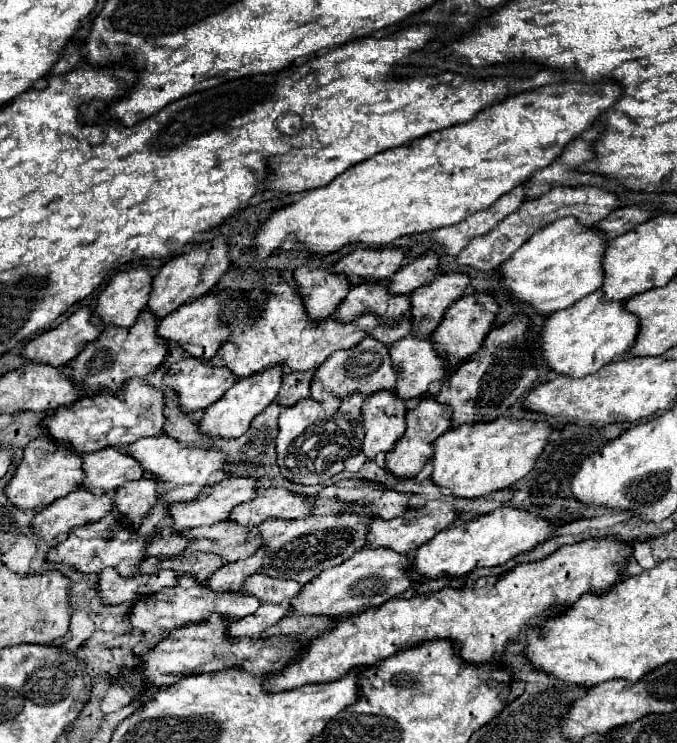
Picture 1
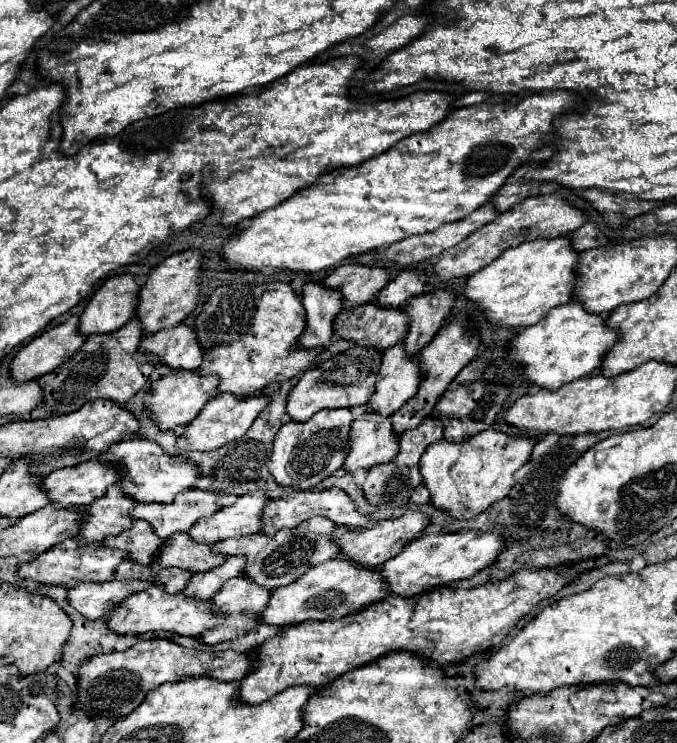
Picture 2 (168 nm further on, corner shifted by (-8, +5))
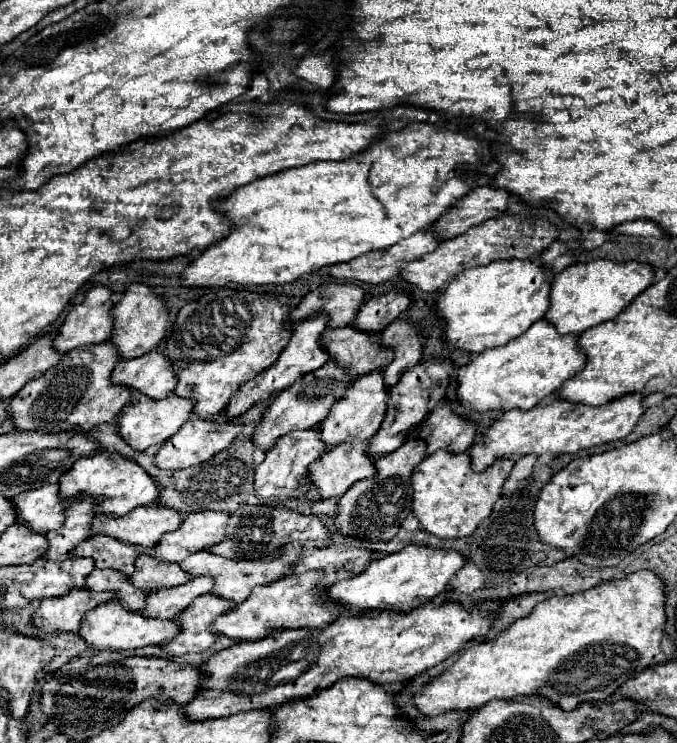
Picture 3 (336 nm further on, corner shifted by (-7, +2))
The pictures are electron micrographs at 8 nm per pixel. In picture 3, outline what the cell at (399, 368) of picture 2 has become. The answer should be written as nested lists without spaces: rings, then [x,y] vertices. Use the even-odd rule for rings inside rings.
[[[372,370],[370,374],[360,376],[354,382],[354,386],[346,392],[346,398],[338,400],[338,406],[332,406],[330,414],[320,422],[322,440],[328,446],[336,446],[346,438],[358,438],[358,440],[372,438],[378,432],[380,424],[384,422],[388,400],[390,400],[390,388],[384,384],[380,370]]]

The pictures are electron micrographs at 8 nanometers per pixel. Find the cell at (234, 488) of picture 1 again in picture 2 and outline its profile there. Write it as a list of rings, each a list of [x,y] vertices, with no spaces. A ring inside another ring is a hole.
[[[189,489],[179,493],[171,503],[139,503],[131,509],[131,519],[147,521],[155,535],[167,539],[177,531],[189,531],[201,517],[209,517],[219,511],[219,495],[209,491]]]

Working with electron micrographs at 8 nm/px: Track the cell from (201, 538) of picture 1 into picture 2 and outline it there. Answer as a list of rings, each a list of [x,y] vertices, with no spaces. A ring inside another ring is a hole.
[[[175,533],[163,541],[163,547],[155,555],[151,569],[157,571],[161,567],[179,567],[191,573],[205,573],[215,569],[223,561],[225,557],[215,555],[209,545],[191,541],[187,533]]]

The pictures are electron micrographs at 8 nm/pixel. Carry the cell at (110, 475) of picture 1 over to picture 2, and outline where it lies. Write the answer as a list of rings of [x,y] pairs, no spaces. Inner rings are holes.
[[[85,461],[77,467],[65,467],[49,473],[39,485],[49,495],[49,501],[59,509],[87,507],[99,499],[109,485],[119,481],[119,471],[109,463]]]

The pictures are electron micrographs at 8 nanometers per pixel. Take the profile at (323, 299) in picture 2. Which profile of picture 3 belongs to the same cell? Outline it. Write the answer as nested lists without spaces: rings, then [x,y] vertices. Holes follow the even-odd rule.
[[[318,314],[316,318],[312,316],[312,318],[306,318],[306,320],[302,320],[302,322],[296,322],[296,324],[292,326],[292,328],[294,328],[294,334],[292,334],[288,346],[282,350],[280,358],[278,358],[270,368],[266,368],[262,374],[258,374],[256,378],[252,378],[252,380],[246,382],[246,384],[242,384],[242,390],[238,390],[238,394],[234,396],[234,402],[230,402],[230,406],[228,406],[228,414],[222,416],[220,422],[222,422],[222,420],[228,420],[228,418],[234,418],[234,416],[240,416],[242,412],[246,412],[246,410],[248,410],[250,406],[254,406],[256,402],[262,402],[262,400],[266,400],[270,394],[278,394],[280,390],[288,388],[288,386],[290,386],[296,378],[300,378],[302,374],[324,366],[324,364],[330,360],[328,352],[326,352],[326,350],[322,348],[322,344],[320,344],[320,334],[324,332],[326,326],[328,326],[328,318],[326,318],[324,314]]]

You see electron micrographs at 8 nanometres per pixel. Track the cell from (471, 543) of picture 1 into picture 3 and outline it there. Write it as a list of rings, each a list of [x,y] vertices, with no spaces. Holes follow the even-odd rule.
[[[408,544],[400,552],[386,554],[384,558],[372,562],[358,576],[354,576],[346,582],[332,584],[328,588],[328,594],[336,602],[348,606],[348,610],[352,610],[354,614],[366,612],[366,610],[410,612],[410,610],[418,608],[420,604],[432,600],[434,596],[446,592],[448,582],[454,578],[454,574],[464,564],[466,564],[466,556],[456,550]]]

